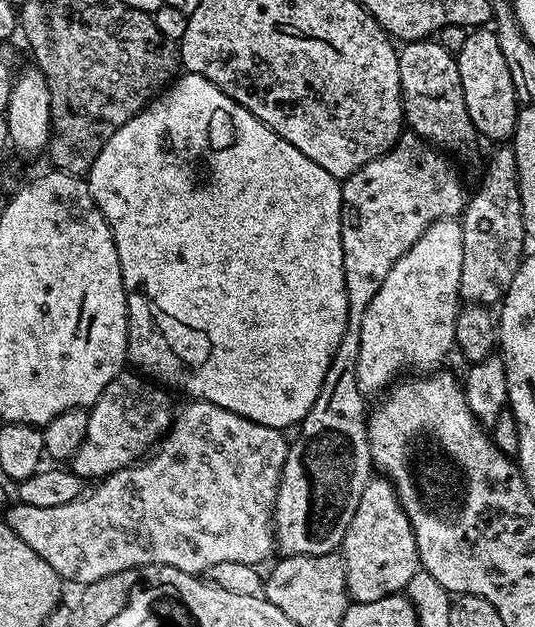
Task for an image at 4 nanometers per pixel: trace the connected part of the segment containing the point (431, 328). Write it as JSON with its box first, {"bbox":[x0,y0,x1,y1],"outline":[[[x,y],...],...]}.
{"bbox":[357,218,462,395],"outline":[[[442,218],[429,224],[429,228],[421,232],[417,244],[413,244],[413,248],[409,248],[409,252],[405,252],[405,256],[401,256],[401,260],[397,260],[393,268],[389,268],[385,284],[377,288],[377,296],[369,300],[369,308],[365,308],[365,320],[361,320],[361,356],[357,364],[357,380],[364,395],[378,395],[386,391],[404,372],[434,371],[442,363],[439,361],[447,353],[452,353],[455,321],[461,305],[459,281],[462,251],[462,225],[455,218]]]}

